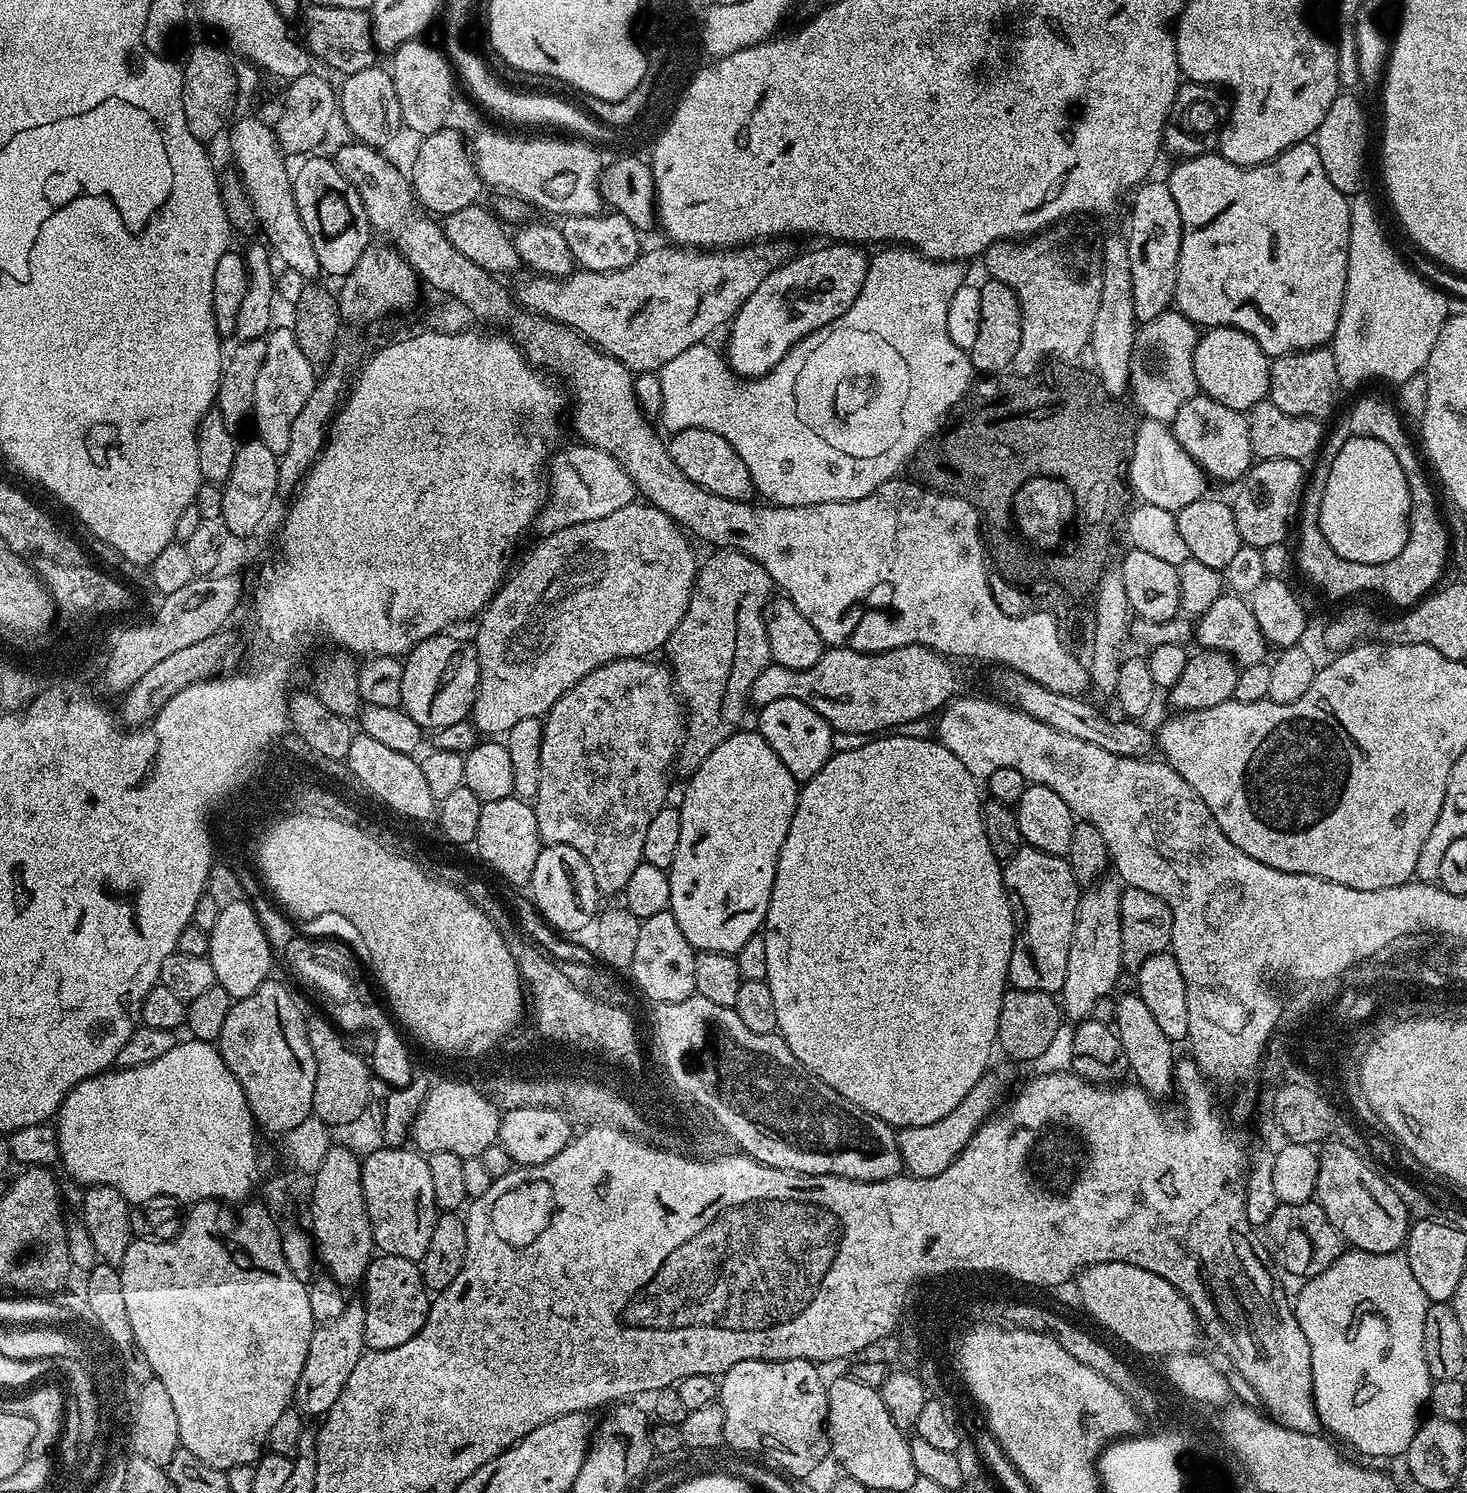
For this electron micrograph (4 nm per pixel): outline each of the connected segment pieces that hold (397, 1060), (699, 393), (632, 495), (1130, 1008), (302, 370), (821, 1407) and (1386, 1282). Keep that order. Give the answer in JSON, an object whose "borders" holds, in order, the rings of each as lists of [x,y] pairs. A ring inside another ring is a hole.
{"borders":[[[[296,934],[290,940],[284,958],[291,962],[300,977],[318,988],[319,992],[334,1004],[329,1015],[335,1023],[360,1028],[369,1018],[368,1026],[374,1032],[372,1056],[370,1055],[373,1075],[394,1088],[405,1088],[410,1085],[416,1066],[412,1064],[412,1058],[402,1040],[401,1031],[387,1013],[384,1015],[376,1006],[364,1006],[357,999],[356,964],[351,950],[340,944],[322,944]]],[[[888,246],[877,256],[873,255],[868,262],[868,273],[866,282],[850,310],[842,314],[834,322],[826,327],[812,332],[806,338],[802,338],[770,370],[765,376],[755,378],[741,378],[728,367],[727,363],[711,348],[711,343],[705,342],[690,346],[690,350],[682,350],[682,354],[676,355],[671,362],[666,362],[658,373],[660,379],[660,420],[664,423],[663,431],[668,434],[675,434],[687,428],[701,428],[702,430],[714,430],[714,434],[722,434],[734,450],[738,450],[738,458],[746,462],[746,470],[750,470],[753,489],[765,496],[765,501],[776,506],[810,506],[822,502],[842,502],[843,500],[857,500],[866,498],[878,486],[893,479],[904,468],[902,462],[916,444],[924,439],[928,432],[936,428],[940,416],[944,415],[944,409],[960,396],[964,391],[965,379],[968,373],[962,366],[965,356],[962,356],[963,347],[957,344],[950,331],[950,313],[956,299],[956,291],[960,288],[960,279],[964,272],[959,263],[937,262],[929,260],[928,257],[920,255],[919,252],[907,246]],[[888,348],[896,351],[896,356],[888,356]]],[[[576,442],[573,448],[562,448],[551,457],[546,468],[550,495],[538,517],[541,533],[557,532],[578,522],[594,522],[594,518],[606,518],[606,514],[614,514],[614,510],[622,510],[622,506],[637,499],[638,493],[630,474],[626,474],[626,470],[622,470],[620,463],[606,454],[606,450],[591,448],[583,442]]],[[[1139,994],[1124,996],[1114,1004],[1114,1027],[1122,1042],[1122,1050],[1126,1050],[1128,1071],[1149,1093],[1172,1092],[1176,1078],[1177,1053],[1172,1053],[1174,1042],[1162,1034],[1154,1014],[1150,1014],[1146,1002],[1142,1002]]],[[[273,327],[266,337],[266,358],[262,361],[262,370],[258,370],[258,386],[254,386],[255,435],[270,450],[277,454],[290,446],[290,426],[294,418],[298,418],[302,406],[306,406],[306,398],[310,398],[310,390],[314,390],[318,379],[317,369],[302,354],[302,346],[298,346],[298,338],[291,327]]],[[[747,1360],[738,1362],[738,1366],[730,1366],[730,1370],[719,1377],[718,1380],[718,1403],[722,1406],[724,1415],[724,1444],[732,1447],[736,1452],[761,1452],[764,1456],[769,1456],[777,1469],[783,1470],[788,1476],[794,1474],[810,1474],[821,1467],[820,1464],[830,1456],[830,1445],[826,1431],[826,1421],[828,1419],[828,1390],[826,1380],[820,1377],[820,1372],[815,1363],[810,1360]]],[[[1345,1250],[1322,1274],[1305,1279],[1304,1289],[1294,1296],[1294,1311],[1298,1318],[1298,1326],[1302,1326],[1302,1334],[1306,1334],[1306,1342],[1310,1342],[1310,1366],[1312,1367],[1312,1401],[1321,1425],[1329,1428],[1337,1441],[1345,1440],[1352,1448],[1357,1448],[1364,1456],[1400,1456],[1407,1453],[1410,1442],[1414,1438],[1421,1423],[1420,1411],[1425,1411],[1428,1395],[1434,1383],[1430,1370],[1426,1366],[1426,1354],[1422,1342],[1422,1326],[1426,1326],[1426,1310],[1430,1301],[1422,1294],[1422,1286],[1414,1279],[1410,1270],[1410,1262],[1403,1251],[1386,1254],[1370,1254],[1359,1250]]]]}

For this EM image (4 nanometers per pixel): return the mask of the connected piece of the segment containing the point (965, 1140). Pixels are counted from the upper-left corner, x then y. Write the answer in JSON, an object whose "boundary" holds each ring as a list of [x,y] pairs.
{"boundary":[[[989,1070],[974,1086],[974,1090],[970,1090],[970,1094],[966,1094],[966,1098],[962,1098],[962,1102],[958,1102],[958,1106],[954,1106],[950,1114],[946,1114],[946,1118],[938,1118],[938,1122],[930,1122],[930,1126],[899,1129],[896,1141],[903,1171],[918,1178],[934,1178],[934,1174],[942,1174],[942,1170],[946,1170],[946,1166],[954,1162],[959,1152],[967,1148],[972,1135],[1001,1107],[1005,1099],[1003,1096],[1003,1078],[995,1070]]]}

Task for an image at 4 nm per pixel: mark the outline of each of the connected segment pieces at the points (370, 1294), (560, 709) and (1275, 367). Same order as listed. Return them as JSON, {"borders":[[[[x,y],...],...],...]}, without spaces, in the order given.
{"borders":[[[[373,1255],[362,1281],[364,1297],[362,1303],[366,1314],[364,1327],[364,1343],[371,1351],[394,1350],[394,1346],[402,1346],[402,1342],[410,1342],[428,1317],[430,1293],[424,1286],[417,1261],[386,1256]]],[[[631,656],[625,660],[611,660],[609,664],[599,664],[586,678],[582,678],[543,717],[544,733],[542,734],[542,770],[538,774],[538,794],[534,801],[536,817],[538,818],[538,834],[541,845],[565,844],[574,846],[586,862],[590,862],[590,870],[594,870],[596,891],[605,897],[623,893],[626,882],[630,882],[630,874],[638,870],[644,858],[642,845],[646,842],[646,829],[658,810],[669,803],[668,800],[668,771],[673,771],[676,757],[680,754],[680,746],[686,735],[686,708],[678,695],[674,683],[674,673],[667,663],[655,664],[655,659]]],[[[1331,347],[1307,348],[1304,352],[1291,352],[1285,356],[1275,357],[1269,363],[1270,386],[1267,399],[1278,410],[1295,416],[1312,416],[1323,421],[1336,408],[1336,395],[1342,392],[1338,378],[1338,362],[1334,362]]]]}

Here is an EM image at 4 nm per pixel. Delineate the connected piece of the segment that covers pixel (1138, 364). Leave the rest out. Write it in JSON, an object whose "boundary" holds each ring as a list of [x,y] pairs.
{"boundary":[[[1169,310],[1158,314],[1158,318],[1137,327],[1134,350],[1130,358],[1130,396],[1136,399],[1137,406],[1144,411],[1143,415],[1147,419],[1170,422],[1176,417],[1178,409],[1185,402],[1190,402],[1190,398],[1198,395],[1196,379],[1194,378],[1194,362],[1192,361],[1197,339],[1197,325],[1184,317],[1178,310]]]}

